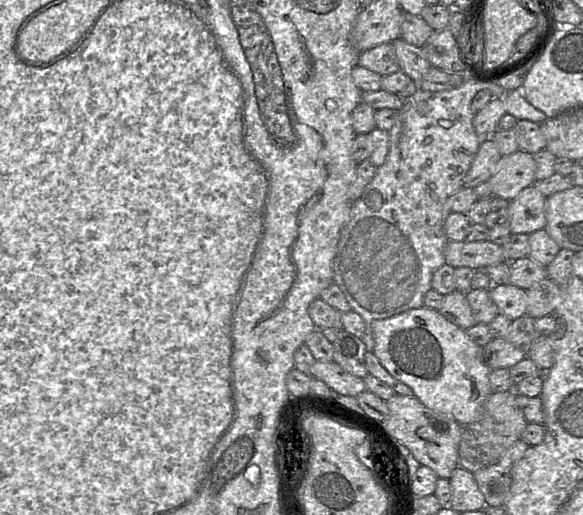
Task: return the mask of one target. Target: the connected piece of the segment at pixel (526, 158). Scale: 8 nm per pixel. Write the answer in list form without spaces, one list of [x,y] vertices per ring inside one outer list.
[[[524,150],[503,156],[489,179],[494,197],[509,201],[536,181],[536,162],[533,154]]]

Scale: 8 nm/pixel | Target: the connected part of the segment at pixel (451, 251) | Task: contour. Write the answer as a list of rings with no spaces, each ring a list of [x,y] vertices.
[[[448,241],[444,250],[445,264],[473,270],[506,262],[501,245],[487,241]]]

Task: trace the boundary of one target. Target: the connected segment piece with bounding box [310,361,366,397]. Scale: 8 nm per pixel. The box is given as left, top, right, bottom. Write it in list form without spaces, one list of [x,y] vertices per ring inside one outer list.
[[[315,361],[310,369],[310,376],[322,381],[339,395],[356,397],[366,390],[363,379],[347,373],[333,361]]]

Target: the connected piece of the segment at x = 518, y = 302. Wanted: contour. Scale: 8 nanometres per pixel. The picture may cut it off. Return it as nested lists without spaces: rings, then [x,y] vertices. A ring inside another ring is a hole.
[[[512,284],[493,285],[490,297],[498,307],[499,314],[515,320],[526,314],[526,291]]]

